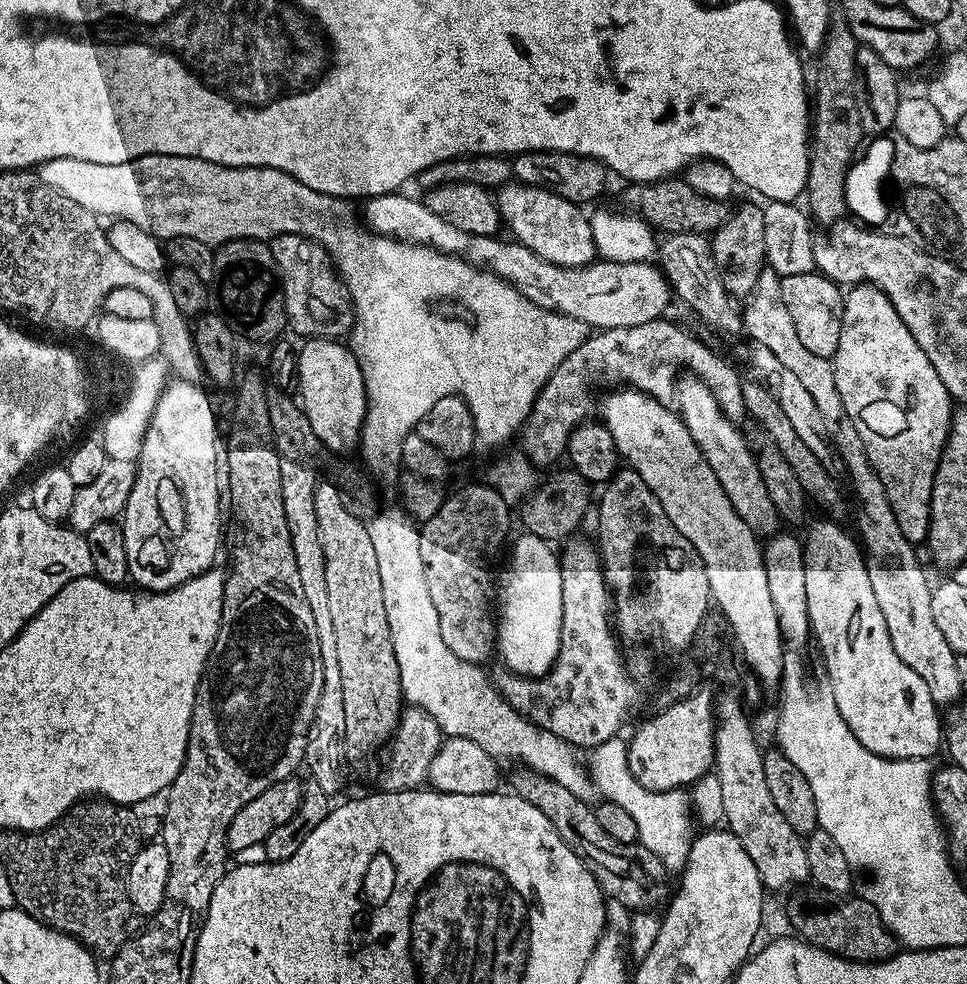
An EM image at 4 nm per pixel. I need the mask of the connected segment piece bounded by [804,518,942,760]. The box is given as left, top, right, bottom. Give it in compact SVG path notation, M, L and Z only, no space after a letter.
M823 518L824 520L816 520L812 525L809 523L808 540L806 536L806 547L804 550L804 561L806 562L806 604L810 610L810 622L812 623L812 634L814 644L824 651L824 668L829 680L832 682L834 690L834 702L838 706L838 714L842 714L842 718L846 721L846 726L850 726L850 730L854 734L854 738L858 738L858 742L862 742L862 746L866 746L866 750L870 750L874 754L883 756L885 760L926 760L935 757L935 752L942 748L942 716L939 716L938 705L934 702L934 698L930 698L930 690L926 690L926 682L922 682L922 678L918 678L918 674L914 674L914 670L910 670L910 666L906 666L906 662L902 662L902 658L898 658L894 646L890 642L890 630L886 630L886 618L882 618L882 610L878 607L878 601L874 595L874 589L870 586L870 574L866 574L866 562L864 561L864 553L861 545L858 543L857 537L852 536L846 529L832 518Z

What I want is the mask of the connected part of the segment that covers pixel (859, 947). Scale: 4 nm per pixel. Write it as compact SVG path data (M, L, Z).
M813 887L812 892L796 900L788 908L788 916L799 935L822 950L847 960L888 960L898 951L898 941L882 922L878 910L863 898L834 898L831 892Z

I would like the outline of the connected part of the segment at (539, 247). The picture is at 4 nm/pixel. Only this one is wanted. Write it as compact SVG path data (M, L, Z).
M511 182L512 184L508 184L504 189L501 190L500 196L495 197L496 206L500 210L500 218L501 221L506 225L506 228L509 228L510 231L513 232L511 234L514 237L514 240L517 244L521 244L524 247L528 247L530 250L534 252L539 258L545 259L546 262L553 263L554 266L558 267L586 267L588 264L592 263L597 259L597 251L594 242L594 235L591 233L591 222L589 220L589 213L586 211L583 212L582 209L579 208L578 205L575 204L575 199L569 198L567 195L561 194L559 192L551 192L550 190L546 190L545 188L539 188L538 186L530 186L529 184L521 184L519 182Z

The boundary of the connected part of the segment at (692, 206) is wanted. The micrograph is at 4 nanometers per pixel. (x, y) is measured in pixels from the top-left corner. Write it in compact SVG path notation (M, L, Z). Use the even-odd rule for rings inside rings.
M684 178L658 180L655 184L628 186L624 192L624 200L631 211L645 223L661 233L695 232L711 234L724 225L730 211L723 200L704 197L696 193ZM661 228L661 230L660 230Z

